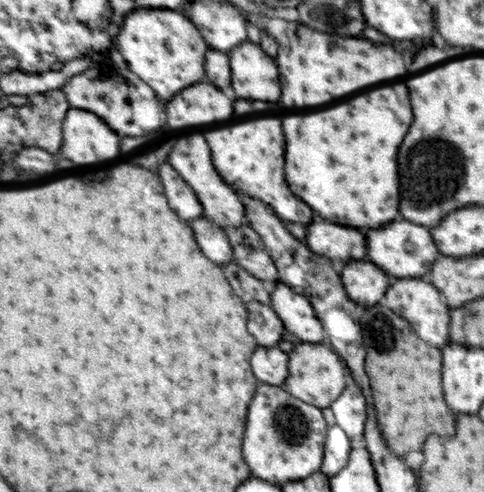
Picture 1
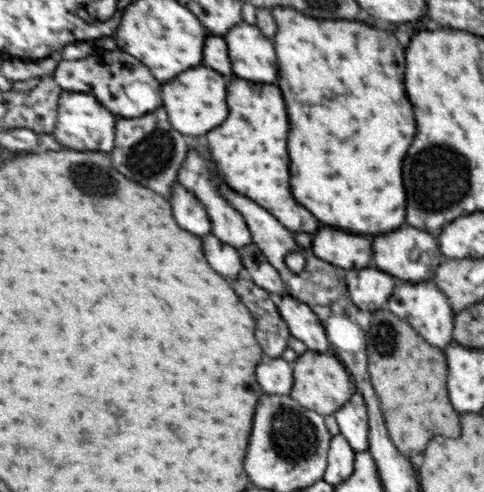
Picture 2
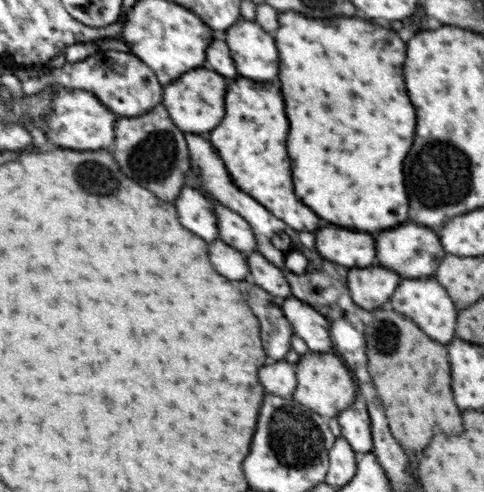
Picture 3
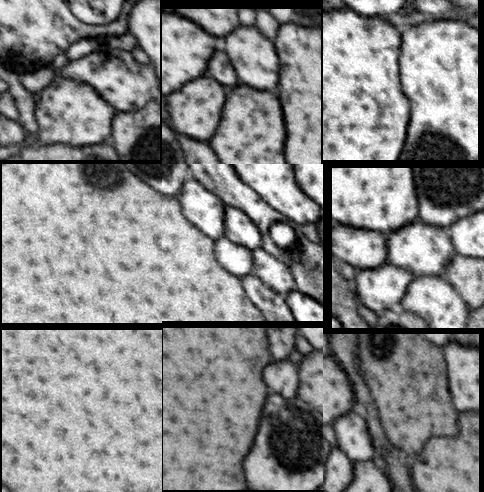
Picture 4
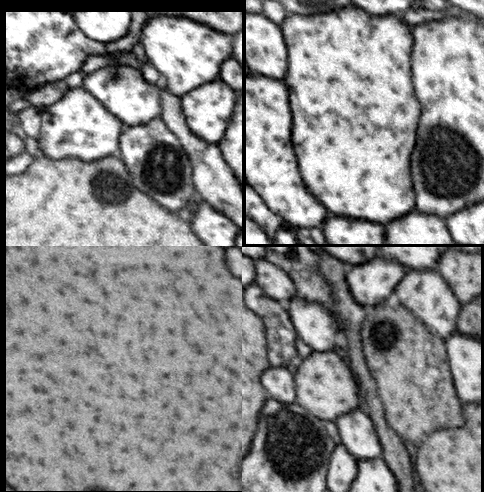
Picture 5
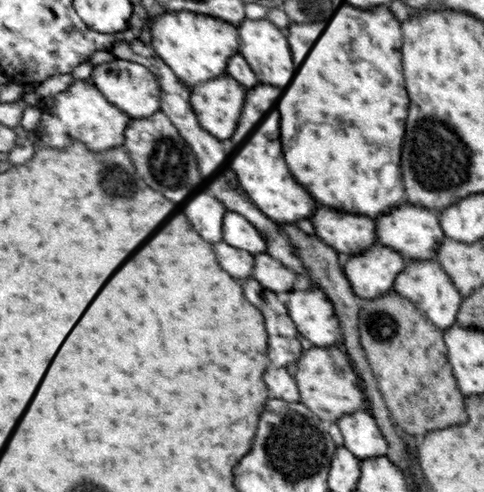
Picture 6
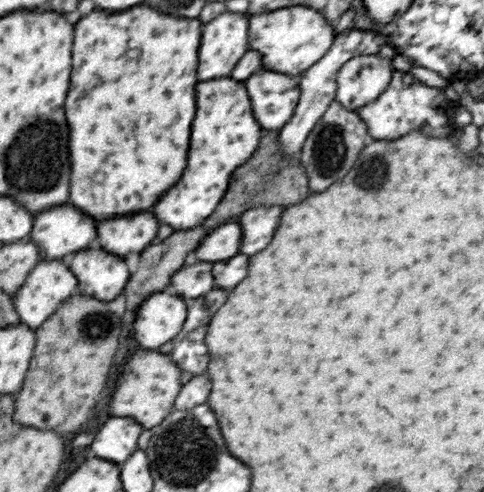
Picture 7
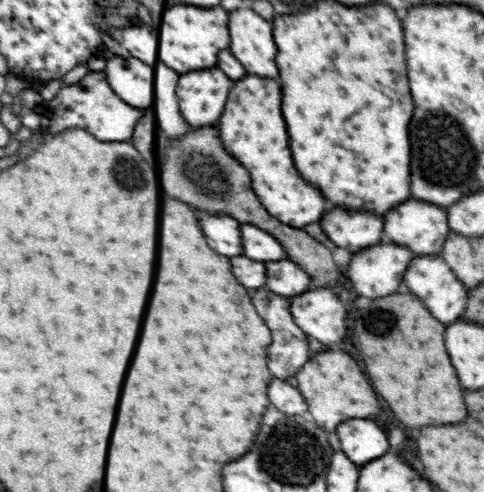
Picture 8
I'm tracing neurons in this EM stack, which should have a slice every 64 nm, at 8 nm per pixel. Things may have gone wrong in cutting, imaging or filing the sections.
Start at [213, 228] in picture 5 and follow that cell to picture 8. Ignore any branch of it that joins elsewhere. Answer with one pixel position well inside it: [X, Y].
[221, 228]

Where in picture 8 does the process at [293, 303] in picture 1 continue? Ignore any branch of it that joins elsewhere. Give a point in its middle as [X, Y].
[320, 314]

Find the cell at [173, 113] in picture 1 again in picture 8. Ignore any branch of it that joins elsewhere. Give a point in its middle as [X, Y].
[202, 93]

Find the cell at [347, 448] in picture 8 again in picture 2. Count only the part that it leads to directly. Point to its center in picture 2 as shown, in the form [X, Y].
[352, 423]

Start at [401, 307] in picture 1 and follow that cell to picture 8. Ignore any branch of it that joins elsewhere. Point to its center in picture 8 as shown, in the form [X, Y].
[431, 279]

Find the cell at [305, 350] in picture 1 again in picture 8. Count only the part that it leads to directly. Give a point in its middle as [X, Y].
[336, 390]

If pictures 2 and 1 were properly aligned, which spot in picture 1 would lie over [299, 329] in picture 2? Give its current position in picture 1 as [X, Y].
[297, 321]

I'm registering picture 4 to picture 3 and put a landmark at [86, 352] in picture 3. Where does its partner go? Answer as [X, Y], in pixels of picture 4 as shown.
[87, 353]

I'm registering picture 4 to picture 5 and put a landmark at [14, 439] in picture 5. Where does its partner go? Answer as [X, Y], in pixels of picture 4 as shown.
[10, 442]

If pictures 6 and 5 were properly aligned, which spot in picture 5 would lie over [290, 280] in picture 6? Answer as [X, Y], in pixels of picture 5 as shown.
[296, 287]

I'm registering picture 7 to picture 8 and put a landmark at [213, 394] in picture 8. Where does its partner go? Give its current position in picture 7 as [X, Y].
[259, 396]

